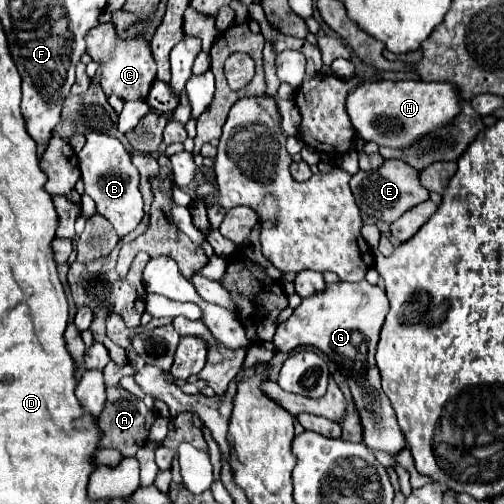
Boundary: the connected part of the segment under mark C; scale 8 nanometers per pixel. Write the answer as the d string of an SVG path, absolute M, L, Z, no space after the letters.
M102 23L88 31L86 45L88 45L88 55L96 63L102 65L102 81L100 83L102 83L104 93L114 93L124 101L148 97L148 91L156 79L156 63L152 57L150 43L146 39L142 39L142 37L122 39L116 33L114 23Z

